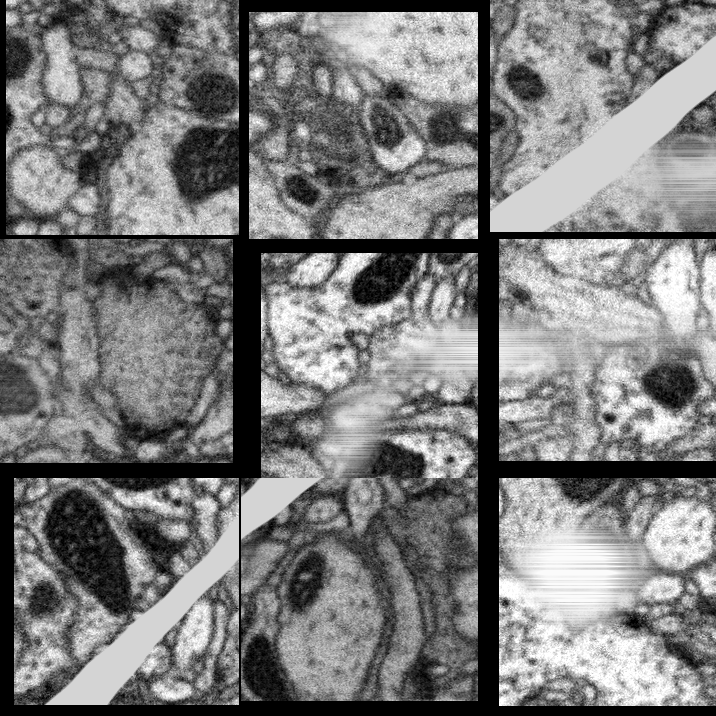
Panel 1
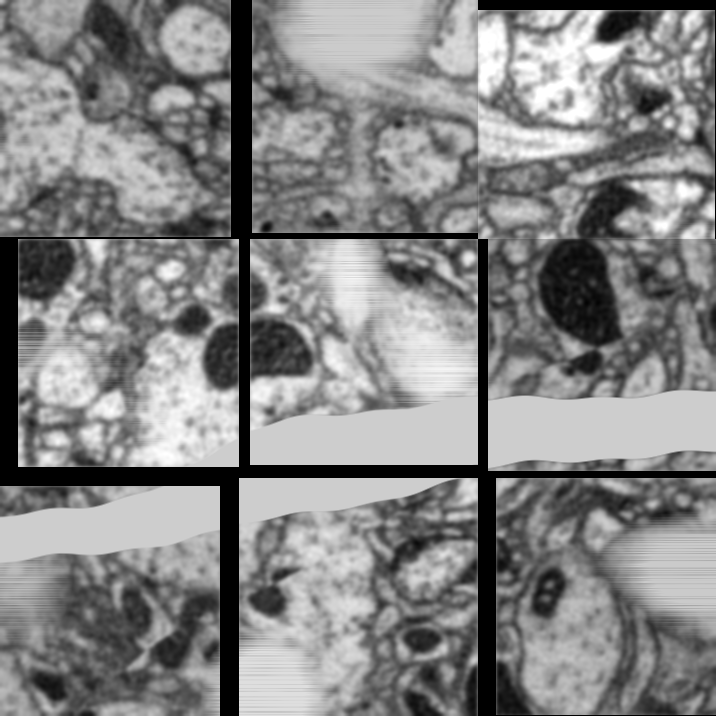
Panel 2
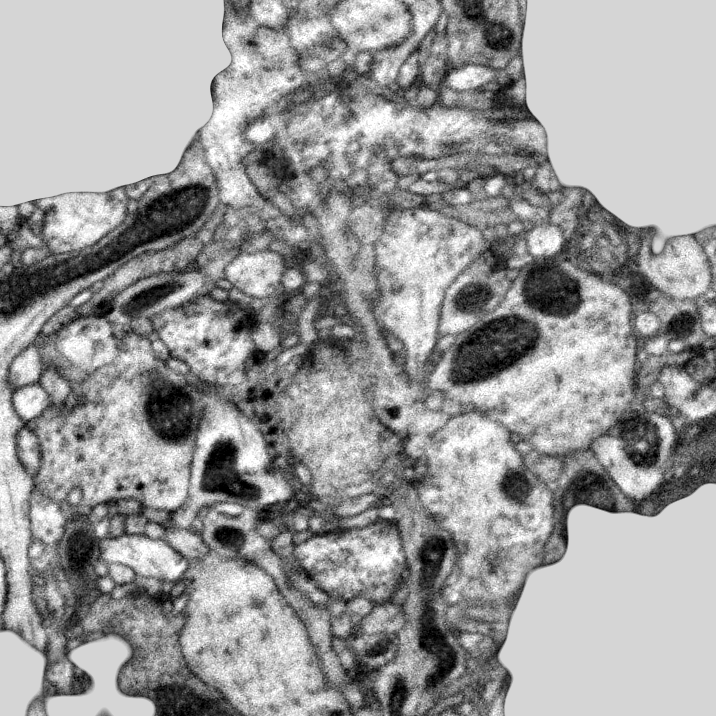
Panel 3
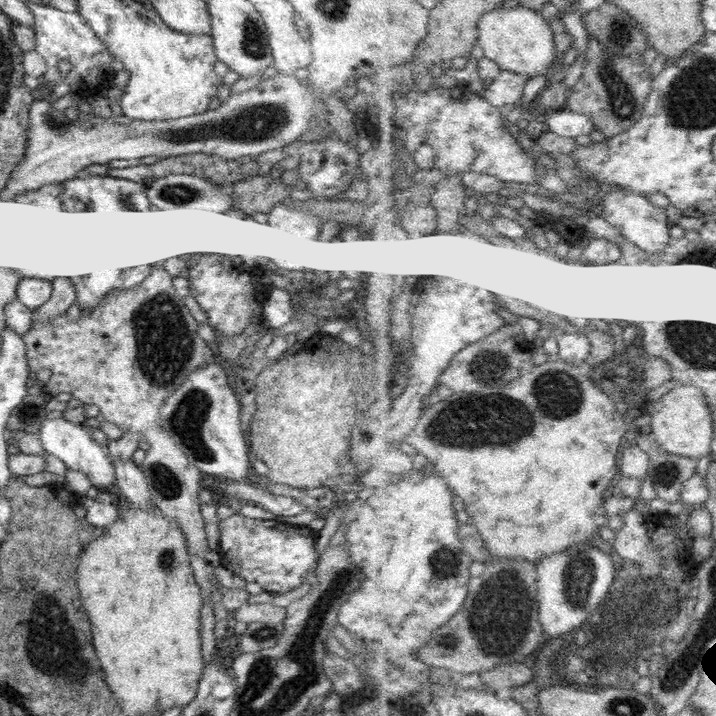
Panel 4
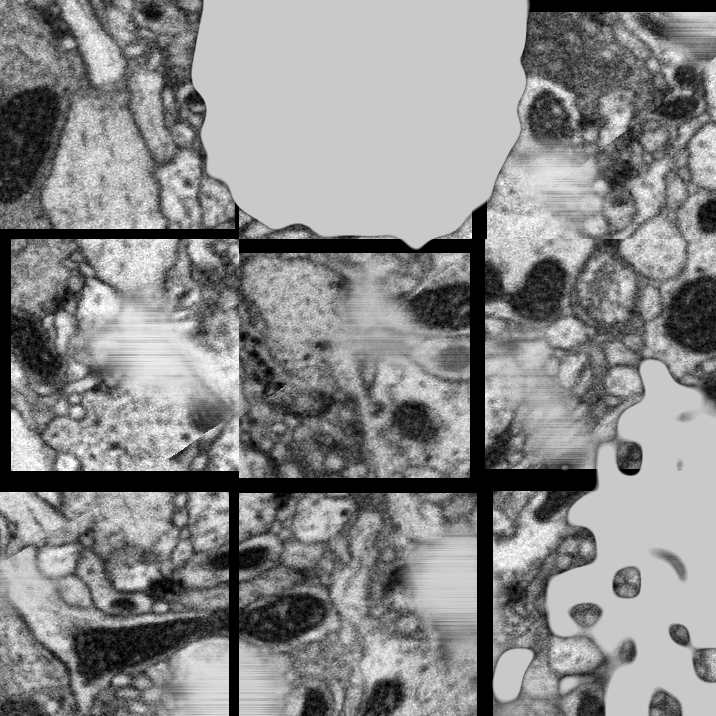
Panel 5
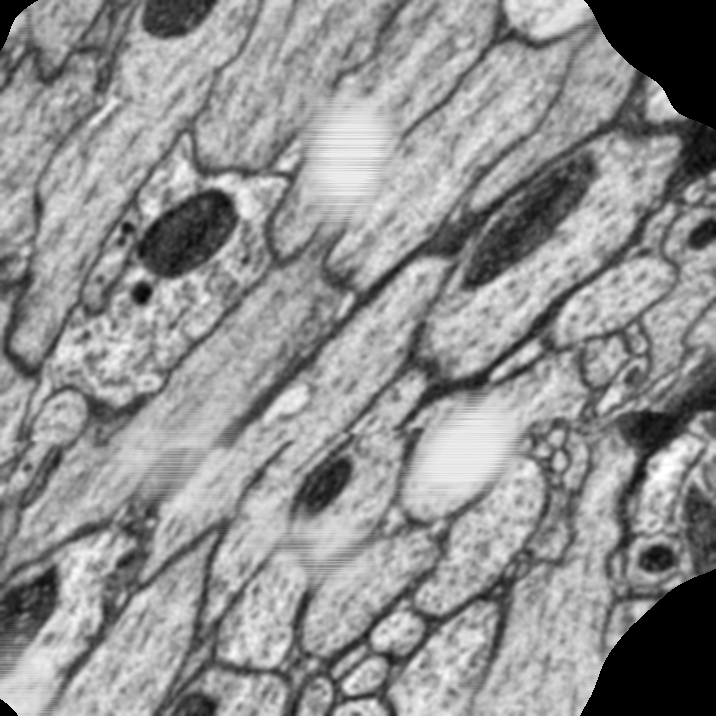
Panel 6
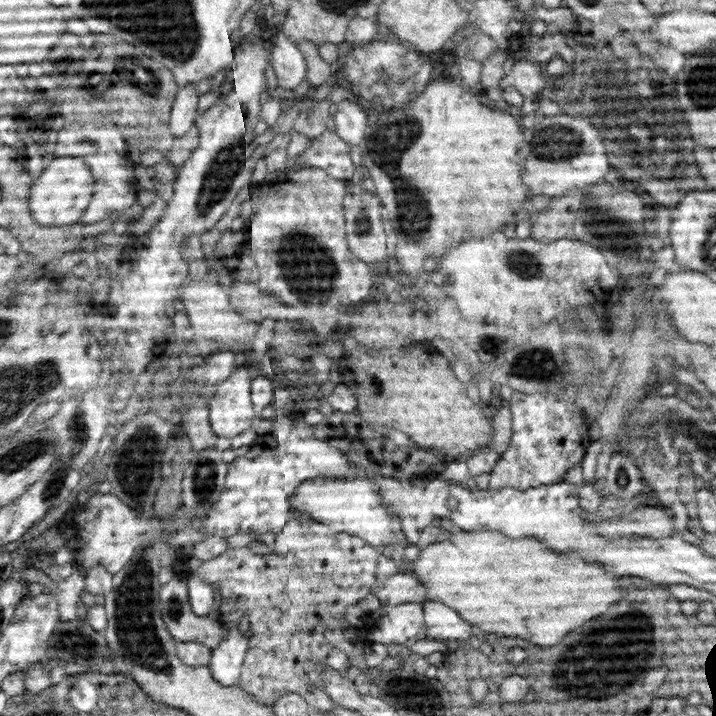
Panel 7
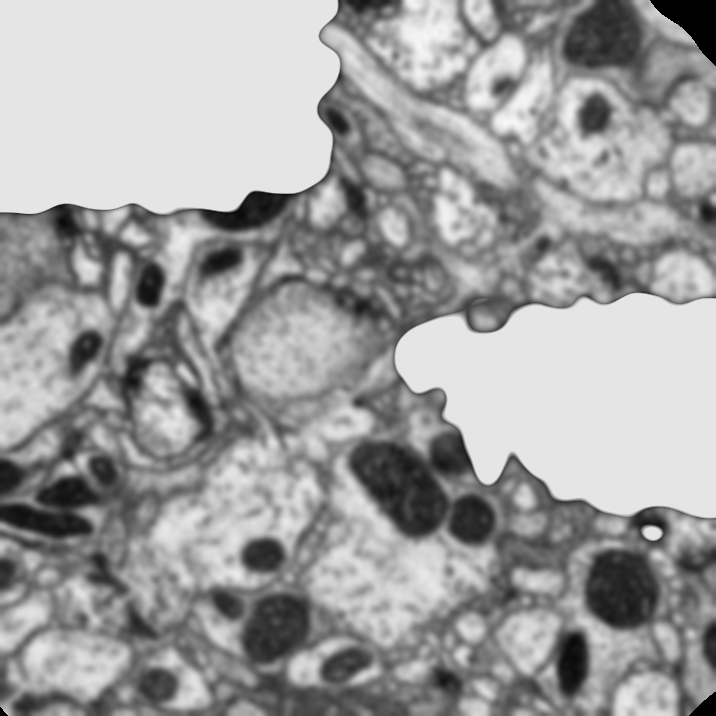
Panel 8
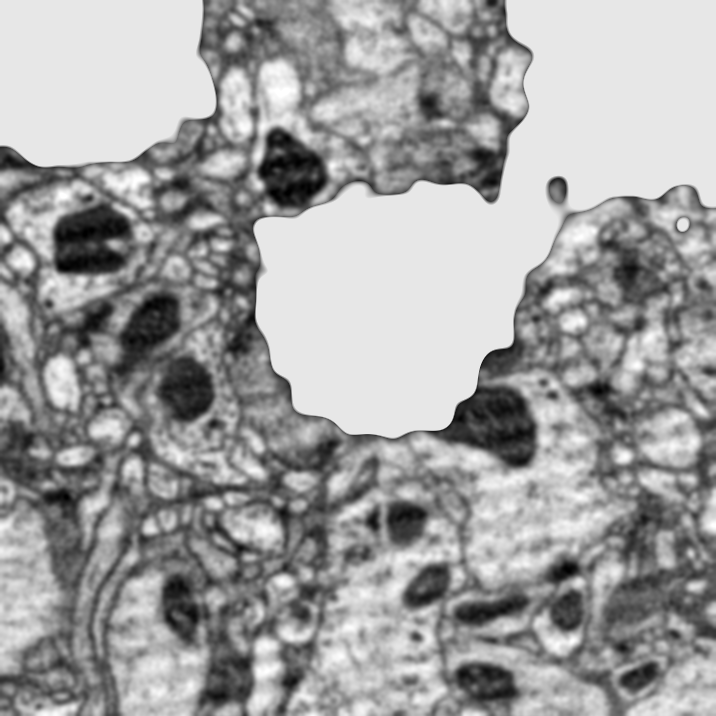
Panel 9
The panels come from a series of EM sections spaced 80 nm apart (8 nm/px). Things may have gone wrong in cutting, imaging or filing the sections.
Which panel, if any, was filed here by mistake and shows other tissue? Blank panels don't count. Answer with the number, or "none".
6

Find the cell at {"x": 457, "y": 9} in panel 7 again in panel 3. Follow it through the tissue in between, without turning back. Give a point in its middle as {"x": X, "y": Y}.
{"x": 672, "y": 258}

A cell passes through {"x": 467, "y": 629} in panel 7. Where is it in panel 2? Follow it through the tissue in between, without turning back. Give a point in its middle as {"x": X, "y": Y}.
{"x": 645, "y": 385}

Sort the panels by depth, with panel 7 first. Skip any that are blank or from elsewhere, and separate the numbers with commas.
7, 5, 3, 4, 8, 2, 1, 9

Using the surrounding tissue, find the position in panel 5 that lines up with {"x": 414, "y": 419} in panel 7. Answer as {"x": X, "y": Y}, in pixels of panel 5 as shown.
{"x": 283, "y": 314}

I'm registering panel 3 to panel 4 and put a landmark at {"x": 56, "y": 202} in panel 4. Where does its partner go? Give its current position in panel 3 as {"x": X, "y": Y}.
{"x": 29, "y": 371}

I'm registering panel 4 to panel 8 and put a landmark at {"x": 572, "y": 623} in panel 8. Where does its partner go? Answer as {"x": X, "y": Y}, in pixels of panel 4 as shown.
{"x": 697, "y": 389}

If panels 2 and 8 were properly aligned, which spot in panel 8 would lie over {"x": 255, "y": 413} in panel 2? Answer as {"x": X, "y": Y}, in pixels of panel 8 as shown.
{"x": 349, "y": 528}

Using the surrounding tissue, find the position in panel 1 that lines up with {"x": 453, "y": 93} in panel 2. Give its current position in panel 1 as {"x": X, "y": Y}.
{"x": 672, "y": 330}

